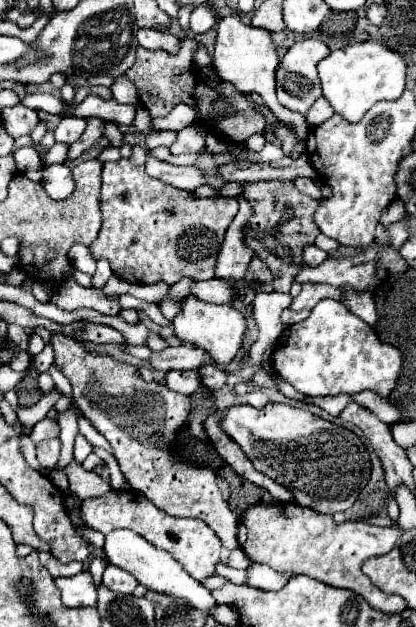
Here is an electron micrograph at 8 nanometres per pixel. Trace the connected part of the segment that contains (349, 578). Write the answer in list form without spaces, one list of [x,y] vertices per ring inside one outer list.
[[[256,504],[242,514],[238,526],[240,548],[250,554],[254,562],[268,564],[278,574],[306,574],[324,584],[348,588],[358,594],[362,594],[362,580],[366,580],[366,576],[362,574],[362,562],[374,556],[388,554],[400,536],[400,526],[380,528],[348,520],[336,524],[330,516],[318,514],[298,504]]]

